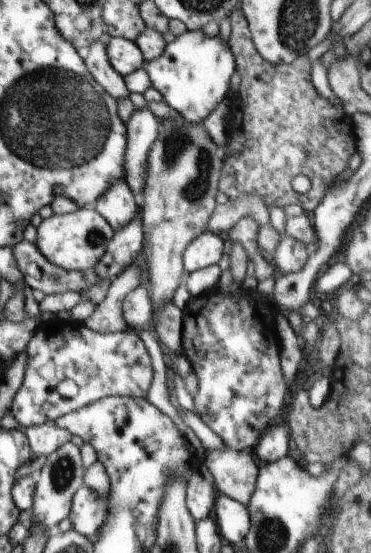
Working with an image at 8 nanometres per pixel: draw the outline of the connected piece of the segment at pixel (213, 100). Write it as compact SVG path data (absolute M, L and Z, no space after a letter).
M202 30L179 35L167 43L165 53L153 61L147 61L147 73L152 86L161 93L164 102L189 123L203 123L216 106L227 98L231 75L236 63L231 48L221 37L207 37Z

